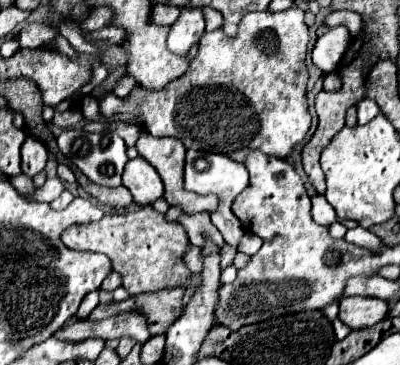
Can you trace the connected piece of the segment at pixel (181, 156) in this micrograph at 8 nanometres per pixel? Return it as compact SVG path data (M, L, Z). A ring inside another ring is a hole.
M141 132L139 140L137 140L137 150L139 156L145 158L149 164L153 164L153 168L159 172L163 184L165 184L165 200L169 202L169 206L181 206L187 214L197 214L197 212L215 212L219 202L215 198L201 198L193 192L187 192L183 186L183 166L185 166L185 146L181 144L181 140L173 140L173 138L155 138L149 132Z

